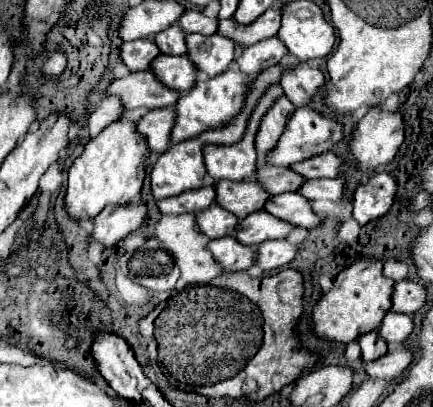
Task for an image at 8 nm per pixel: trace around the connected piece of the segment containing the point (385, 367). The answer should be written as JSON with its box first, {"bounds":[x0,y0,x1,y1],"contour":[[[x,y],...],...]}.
{"bounds":[366,347,412,379],"contour":[[[394,347],[394,351],[388,351],[378,361],[372,361],[366,365],[366,373],[370,379],[396,379],[412,361],[412,353],[404,347]]]}

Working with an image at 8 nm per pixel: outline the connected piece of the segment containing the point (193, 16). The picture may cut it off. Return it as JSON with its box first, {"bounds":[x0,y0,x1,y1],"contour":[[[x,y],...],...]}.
{"bounds":[178,11,218,35],"contour":[[[186,11],[180,19],[178,25],[184,33],[202,33],[202,35],[212,35],[216,31],[216,23],[218,19],[210,19],[204,17],[200,11]]]}

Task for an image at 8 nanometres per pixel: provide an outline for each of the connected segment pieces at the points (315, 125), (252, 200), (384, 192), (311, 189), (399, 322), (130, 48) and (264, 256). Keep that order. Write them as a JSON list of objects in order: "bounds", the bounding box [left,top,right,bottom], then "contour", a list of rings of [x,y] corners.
[{"bounds":[266,107,342,167],"contour":[[[298,107],[292,117],[288,119],[286,127],[284,127],[284,133],[280,135],[276,147],[266,155],[266,163],[268,165],[282,165],[282,167],[288,167],[292,163],[298,163],[302,159],[310,159],[318,153],[324,153],[328,151],[332,145],[336,145],[338,141],[342,139],[342,129],[340,125],[334,121],[334,119],[328,119],[328,117],[322,117],[318,115],[316,111],[312,111],[310,107]]]},{"bounds":[214,181,270,219],"contour":[[[214,181],[216,189],[216,205],[234,213],[238,219],[250,215],[252,211],[260,211],[264,199],[270,195],[256,181]]]},{"bounds":[352,173,396,225],"contour":[[[374,173],[366,185],[358,185],[352,197],[352,217],[366,225],[370,219],[382,217],[394,201],[396,181],[388,173]]]},{"bounds":[296,179,344,201],"contour":[[[312,179],[312,181],[304,181],[296,193],[306,197],[308,201],[314,201],[314,199],[340,201],[342,187],[344,187],[342,179]]]},{"bounds":[378,311,414,343],"contour":[[[388,311],[382,325],[378,327],[378,335],[388,343],[402,343],[410,333],[412,333],[414,325],[412,325],[412,317],[404,315],[404,313],[392,313]]]},{"bounds":[120,39,160,71],"contour":[[[138,39],[138,41],[130,41],[124,43],[120,47],[120,59],[122,63],[130,69],[130,71],[146,71],[148,63],[160,55],[156,43],[148,41],[148,39]]]},{"bounds":[254,239,298,271],"contour":[[[286,239],[264,241],[264,243],[256,245],[256,259],[254,259],[254,263],[260,269],[270,271],[270,269],[278,269],[278,267],[288,265],[294,259],[296,253],[298,253],[298,247],[288,243]]]}]

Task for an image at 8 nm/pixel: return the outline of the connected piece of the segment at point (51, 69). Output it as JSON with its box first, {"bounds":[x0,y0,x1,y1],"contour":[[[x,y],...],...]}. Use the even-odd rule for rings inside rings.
{"bounds":[44,53,66,77],"contour":[[[54,53],[46,63],[44,63],[44,75],[50,77],[58,77],[66,67],[66,57],[62,53]]]}

